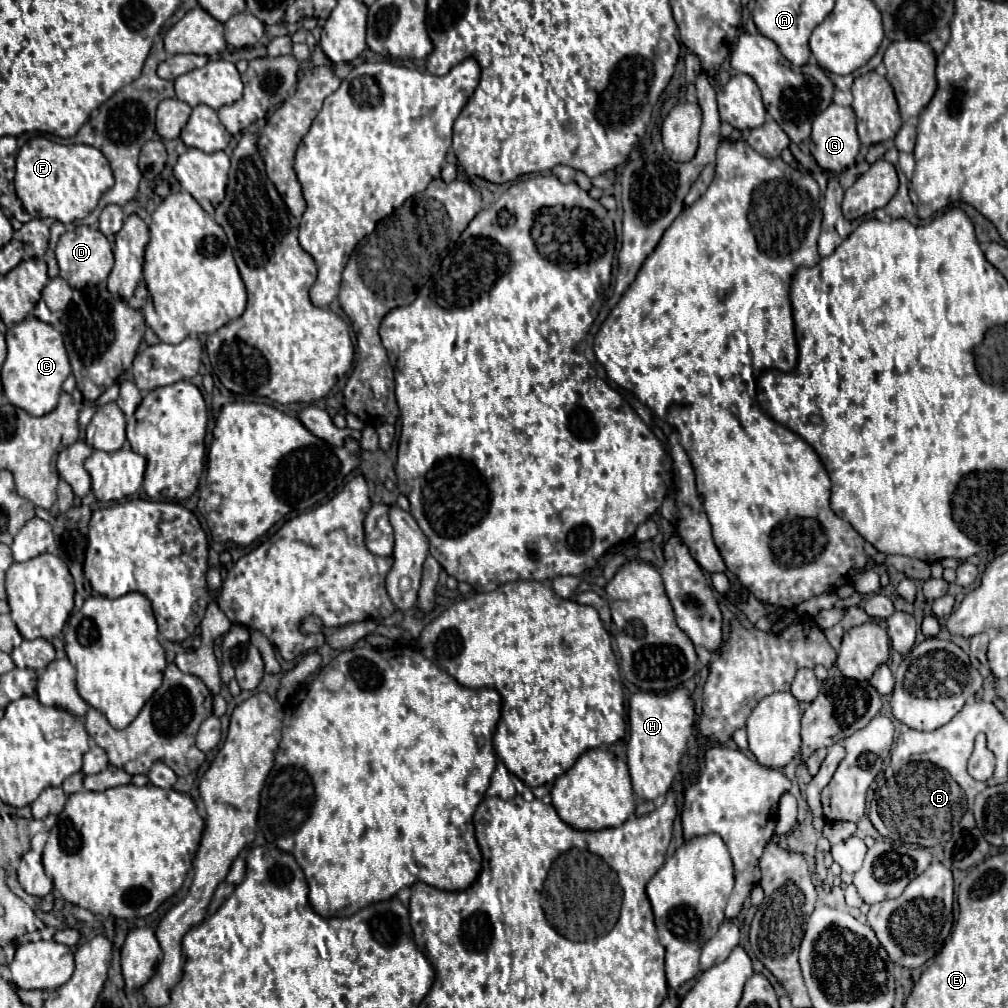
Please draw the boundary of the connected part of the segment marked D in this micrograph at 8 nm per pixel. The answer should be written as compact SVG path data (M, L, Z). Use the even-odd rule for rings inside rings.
M77 226L71 232L65 232L59 238L57 244L57 262L61 268L61 278L69 282L71 288L85 288L85 286L97 286L107 280L111 268L113 268L113 252L109 240L103 236L103 232L93 230L89 226Z

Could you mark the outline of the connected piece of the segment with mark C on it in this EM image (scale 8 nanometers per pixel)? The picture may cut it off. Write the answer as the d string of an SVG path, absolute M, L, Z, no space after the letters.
M27 316L23 322L7 330L7 358L1 368L3 392L9 404L25 410L31 416L49 414L59 400L61 384L71 374L71 364L63 346L63 336L35 316Z

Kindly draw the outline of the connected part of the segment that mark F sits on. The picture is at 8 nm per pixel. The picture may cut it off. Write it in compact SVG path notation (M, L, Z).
M35 136L17 154L13 182L23 208L33 218L55 218L67 224L93 212L105 190L113 186L113 172L109 170L109 160L93 146L65 146Z

